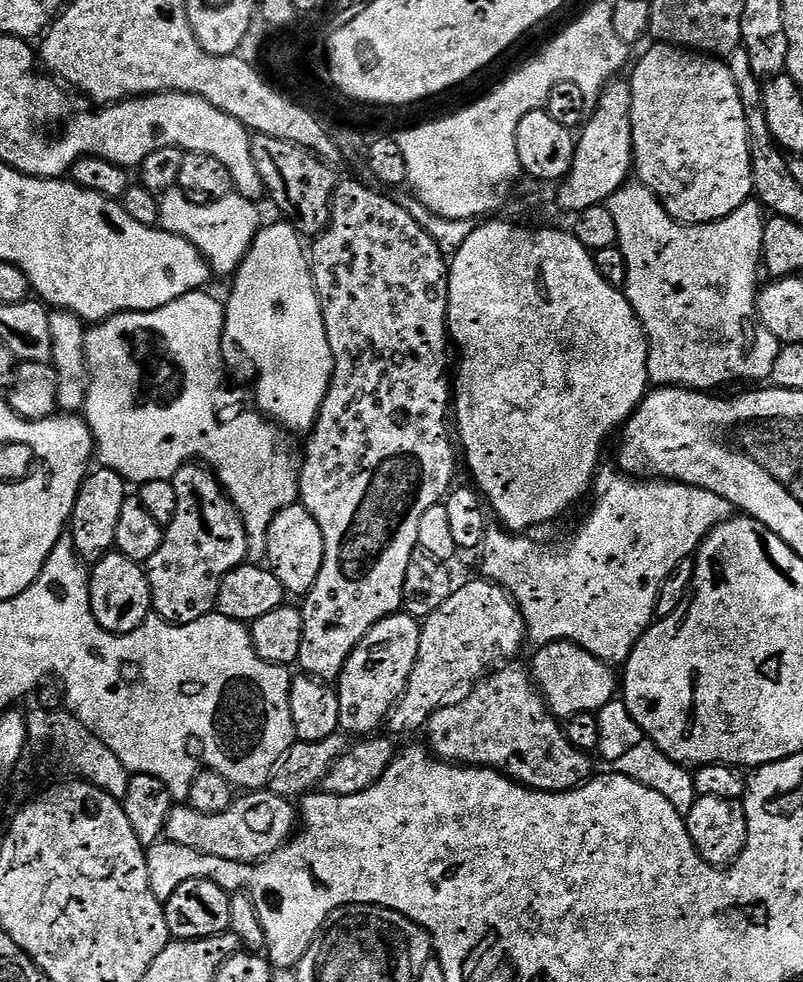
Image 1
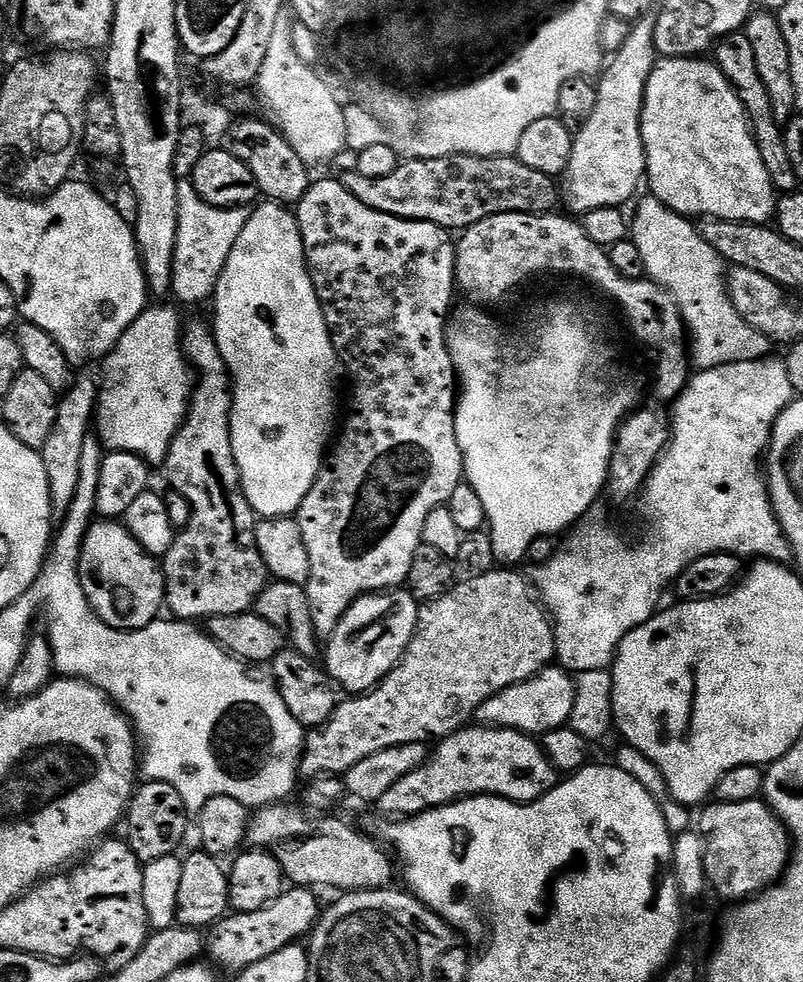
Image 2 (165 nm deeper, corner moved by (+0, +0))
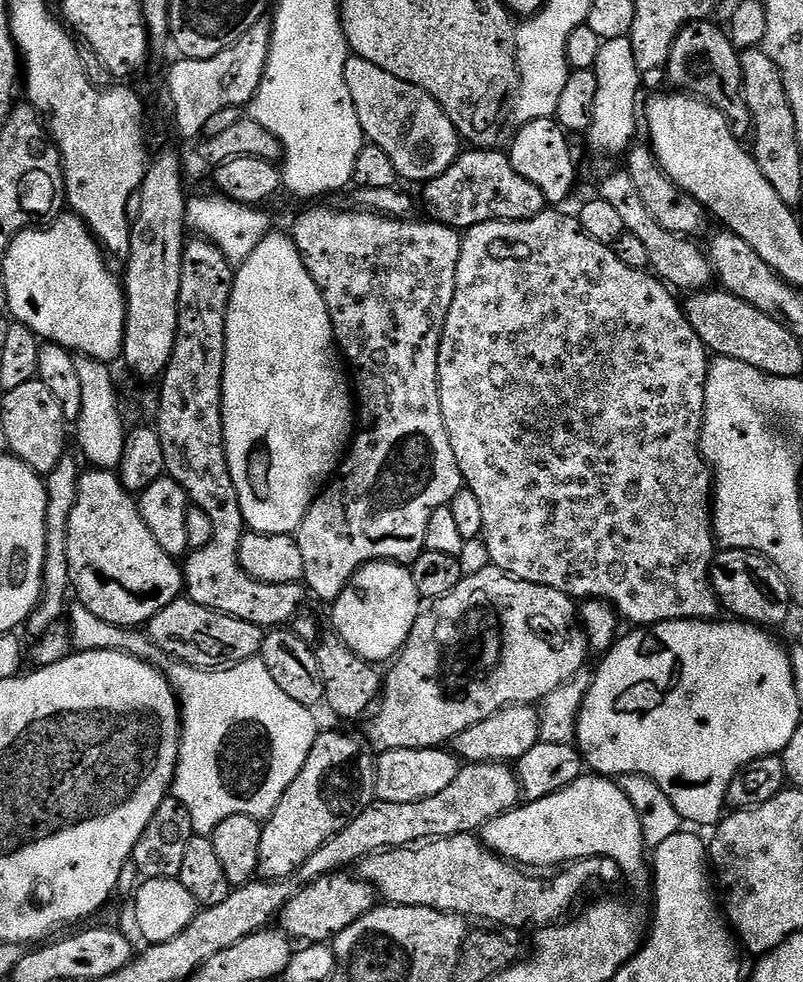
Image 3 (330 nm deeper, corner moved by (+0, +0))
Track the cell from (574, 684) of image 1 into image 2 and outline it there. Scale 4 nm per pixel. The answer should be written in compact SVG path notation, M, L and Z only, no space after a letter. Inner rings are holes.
M549 666L534 674L526 682L518 682L482 702L476 712L475 723L489 728L509 728L525 732L530 737L543 737L545 732L565 727L574 710L576 682L573 673L559 666Z

